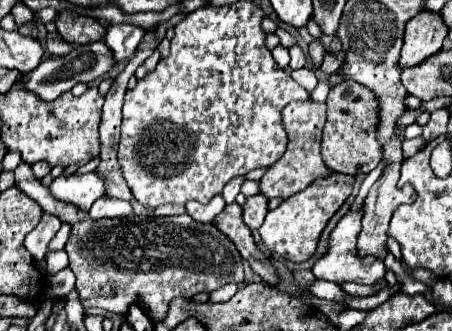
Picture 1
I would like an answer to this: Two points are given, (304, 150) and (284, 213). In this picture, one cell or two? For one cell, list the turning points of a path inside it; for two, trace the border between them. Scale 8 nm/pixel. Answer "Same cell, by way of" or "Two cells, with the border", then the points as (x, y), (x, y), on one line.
Two cells, with the border (283, 200), (300, 191), (304, 191), (314, 181), (328, 178), (333, 172)

